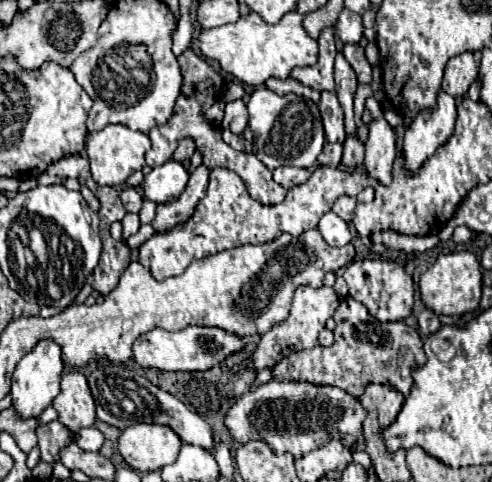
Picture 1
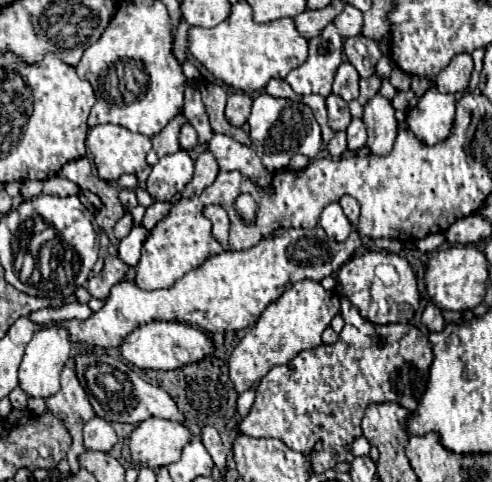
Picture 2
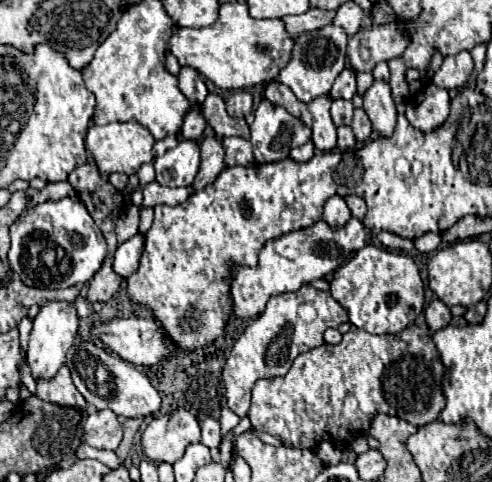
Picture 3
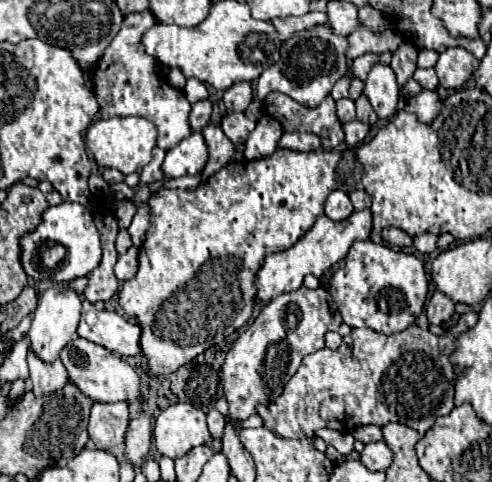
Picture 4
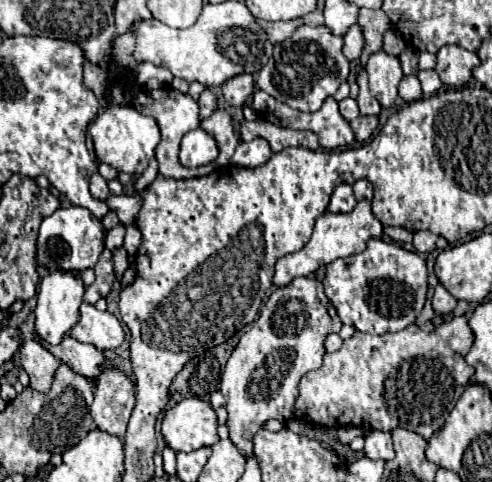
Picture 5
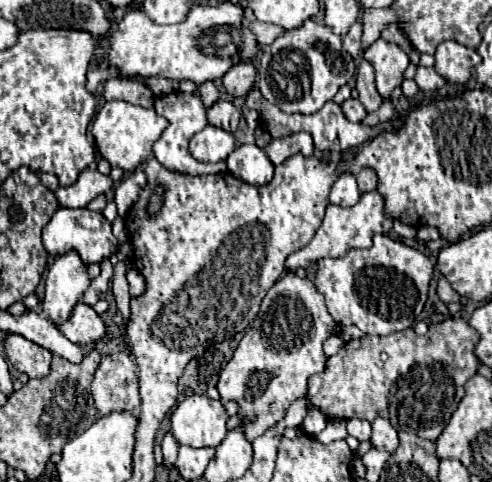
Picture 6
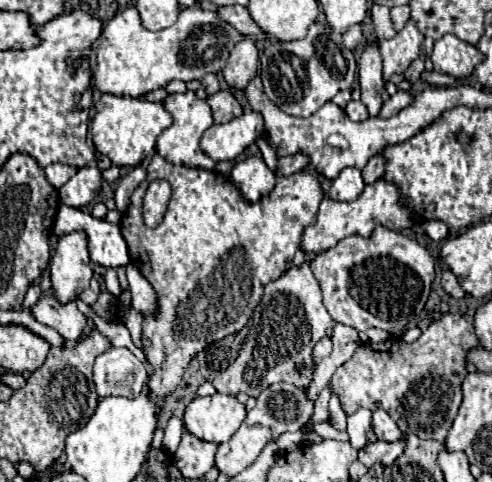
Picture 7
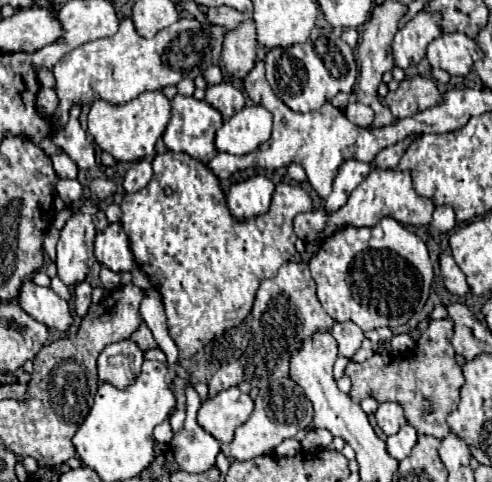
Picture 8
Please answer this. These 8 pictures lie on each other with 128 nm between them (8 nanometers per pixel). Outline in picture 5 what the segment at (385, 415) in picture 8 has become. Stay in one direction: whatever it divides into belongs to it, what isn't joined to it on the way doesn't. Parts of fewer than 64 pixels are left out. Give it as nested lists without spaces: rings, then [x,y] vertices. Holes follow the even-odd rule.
[[[372,430],[366,434],[366,446],[364,454],[370,460],[392,460],[394,458],[394,446],[392,446],[392,434]]]

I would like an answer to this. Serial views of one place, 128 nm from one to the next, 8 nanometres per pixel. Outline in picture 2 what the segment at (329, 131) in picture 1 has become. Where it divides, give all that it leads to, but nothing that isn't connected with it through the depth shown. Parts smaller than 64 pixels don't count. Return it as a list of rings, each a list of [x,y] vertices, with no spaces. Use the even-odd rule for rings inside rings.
[[[330,94],[326,98],[326,108],[328,108],[328,126],[338,132],[338,130],[346,130],[350,124],[350,112],[348,112],[348,104],[336,96]]]

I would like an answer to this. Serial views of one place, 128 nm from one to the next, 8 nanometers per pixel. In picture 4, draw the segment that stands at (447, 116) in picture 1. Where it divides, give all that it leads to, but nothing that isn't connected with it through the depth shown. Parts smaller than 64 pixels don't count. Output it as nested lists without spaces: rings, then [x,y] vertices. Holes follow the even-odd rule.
[[[422,90],[420,94],[412,96],[406,104],[406,110],[418,118],[422,124],[430,124],[442,110],[442,100],[436,90]]]

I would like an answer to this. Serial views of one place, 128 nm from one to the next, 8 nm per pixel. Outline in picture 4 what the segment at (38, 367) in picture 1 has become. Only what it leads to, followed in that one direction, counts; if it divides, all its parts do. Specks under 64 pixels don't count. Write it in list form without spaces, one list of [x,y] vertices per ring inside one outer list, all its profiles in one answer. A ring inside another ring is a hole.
[[[54,284],[38,300],[38,308],[34,312],[32,328],[28,332],[30,350],[44,362],[58,360],[60,350],[72,340],[72,336],[78,328],[78,322],[80,322],[80,296],[74,290],[70,290],[62,284]]]

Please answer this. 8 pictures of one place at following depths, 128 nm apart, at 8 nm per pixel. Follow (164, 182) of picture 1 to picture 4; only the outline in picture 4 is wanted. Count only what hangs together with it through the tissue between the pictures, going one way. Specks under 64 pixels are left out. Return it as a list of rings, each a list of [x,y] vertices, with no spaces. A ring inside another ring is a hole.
[[[200,132],[190,134],[178,146],[166,152],[162,172],[166,178],[180,178],[180,176],[194,176],[200,174],[208,160],[208,150]]]

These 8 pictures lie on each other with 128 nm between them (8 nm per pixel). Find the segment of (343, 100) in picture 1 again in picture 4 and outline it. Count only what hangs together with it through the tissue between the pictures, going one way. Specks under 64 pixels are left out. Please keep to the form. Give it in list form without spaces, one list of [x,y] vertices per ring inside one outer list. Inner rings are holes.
[[[348,76],[340,78],[340,80],[334,84],[334,88],[332,88],[332,98],[334,98],[334,100],[346,98],[346,96],[348,96],[348,88],[350,88],[350,78],[348,78]]]

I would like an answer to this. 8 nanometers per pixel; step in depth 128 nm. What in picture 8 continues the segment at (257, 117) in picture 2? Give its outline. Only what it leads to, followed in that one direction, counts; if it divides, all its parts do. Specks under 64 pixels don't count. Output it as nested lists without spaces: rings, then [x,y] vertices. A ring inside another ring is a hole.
[[[256,174],[248,180],[242,180],[230,186],[228,208],[232,216],[238,220],[260,216],[268,212],[272,192],[274,192],[274,184],[266,176]]]

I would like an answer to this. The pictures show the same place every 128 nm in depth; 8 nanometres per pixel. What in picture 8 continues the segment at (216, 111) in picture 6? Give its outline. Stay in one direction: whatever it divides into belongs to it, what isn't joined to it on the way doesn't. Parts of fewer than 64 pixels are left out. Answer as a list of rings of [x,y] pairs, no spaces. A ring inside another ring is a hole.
[[[220,82],[216,86],[206,88],[206,102],[214,106],[224,116],[224,120],[228,120],[232,114],[244,108],[246,100],[238,88],[234,88],[228,82]]]

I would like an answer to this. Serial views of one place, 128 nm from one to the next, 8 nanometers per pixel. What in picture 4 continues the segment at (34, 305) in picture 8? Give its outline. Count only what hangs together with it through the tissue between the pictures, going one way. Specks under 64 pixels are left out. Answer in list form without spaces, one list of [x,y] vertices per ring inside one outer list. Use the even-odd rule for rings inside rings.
[[[88,300],[82,302],[82,320],[78,326],[80,338],[128,358],[142,352],[140,334],[142,330],[136,322],[124,320],[120,314],[110,310],[96,310]]]

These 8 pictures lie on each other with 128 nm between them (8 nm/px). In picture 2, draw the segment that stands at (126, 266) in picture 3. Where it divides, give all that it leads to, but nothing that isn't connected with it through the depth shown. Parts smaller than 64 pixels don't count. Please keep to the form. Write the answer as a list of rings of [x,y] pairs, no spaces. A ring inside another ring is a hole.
[[[136,226],[132,228],[132,232],[120,240],[120,258],[128,264],[128,266],[136,266],[140,260],[140,250],[142,244],[146,240],[150,232],[144,226]]]

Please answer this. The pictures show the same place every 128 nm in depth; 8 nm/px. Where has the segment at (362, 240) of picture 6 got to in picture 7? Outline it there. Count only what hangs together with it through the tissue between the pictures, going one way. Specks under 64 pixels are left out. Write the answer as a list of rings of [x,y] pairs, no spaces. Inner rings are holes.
[[[378,180],[376,184],[368,184],[364,188],[364,192],[352,202],[334,202],[330,198],[324,198],[320,204],[316,224],[308,226],[304,230],[300,250],[320,254],[320,252],[334,248],[336,242],[340,242],[346,236],[358,234],[362,238],[370,238],[370,234],[376,226],[384,226],[390,230],[408,230],[414,222],[412,222],[412,212],[406,204],[408,204],[408,200],[400,194],[400,190],[394,184],[388,184],[386,180]],[[400,200],[402,200],[402,206],[398,204]]]

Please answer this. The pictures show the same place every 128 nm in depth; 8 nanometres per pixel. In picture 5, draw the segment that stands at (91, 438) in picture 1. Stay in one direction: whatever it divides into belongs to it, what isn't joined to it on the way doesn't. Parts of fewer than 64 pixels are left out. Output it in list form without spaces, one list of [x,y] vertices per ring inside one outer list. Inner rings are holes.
[[[104,368],[96,382],[90,416],[100,432],[124,438],[134,402],[132,382],[118,368]]]

